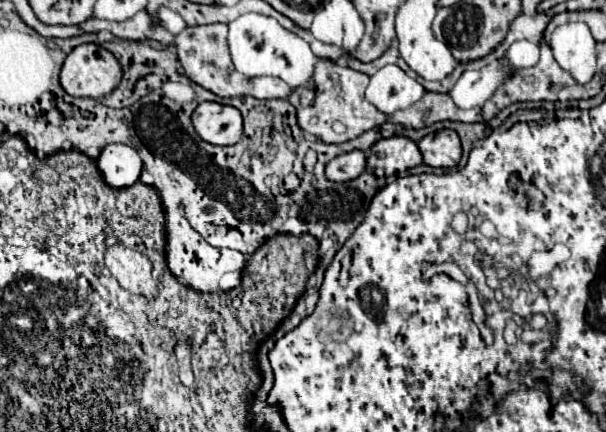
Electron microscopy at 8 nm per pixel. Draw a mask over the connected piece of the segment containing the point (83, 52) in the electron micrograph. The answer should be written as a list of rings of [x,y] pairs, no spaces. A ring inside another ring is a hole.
[[[81,44],[81,46],[77,46],[65,58],[63,68],[61,68],[61,86],[63,86],[63,90],[71,96],[85,96],[85,98],[93,98],[93,100],[103,100],[107,94],[111,94],[119,86],[121,78],[123,78],[123,72],[121,72],[119,60],[99,44]]]

